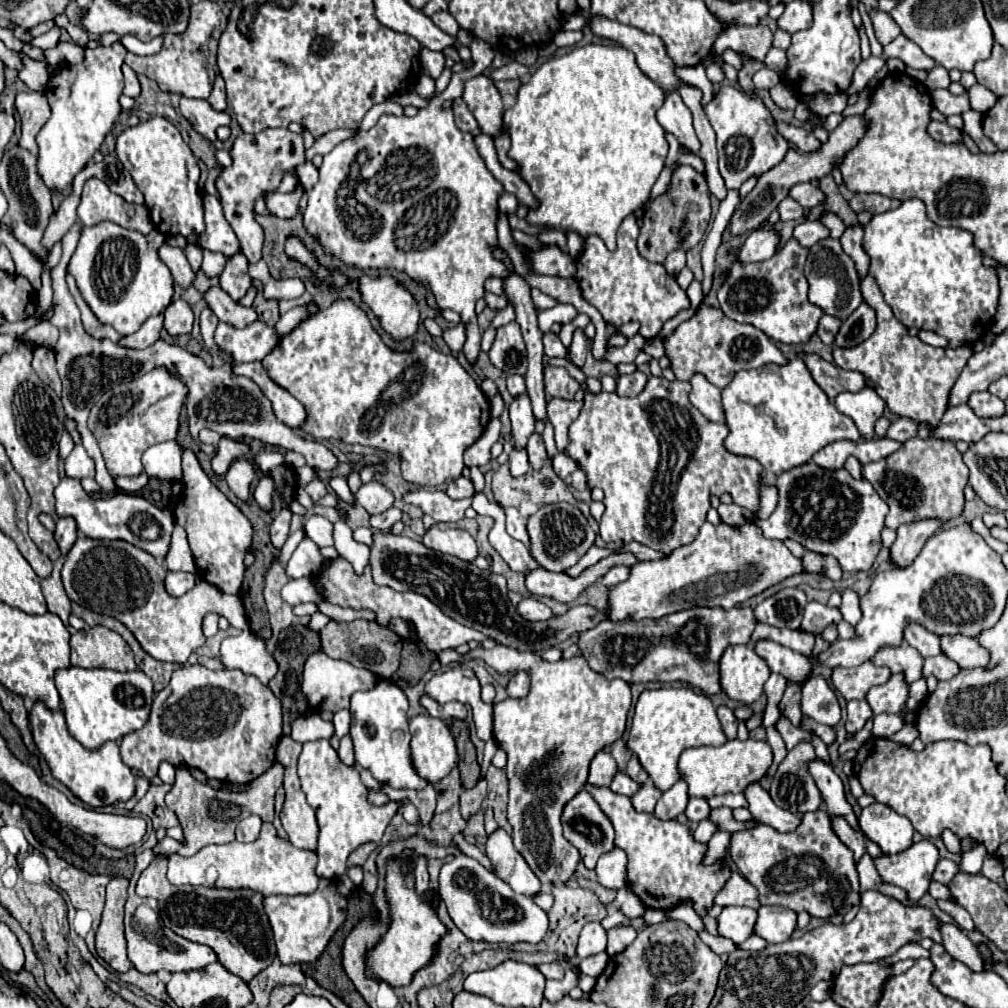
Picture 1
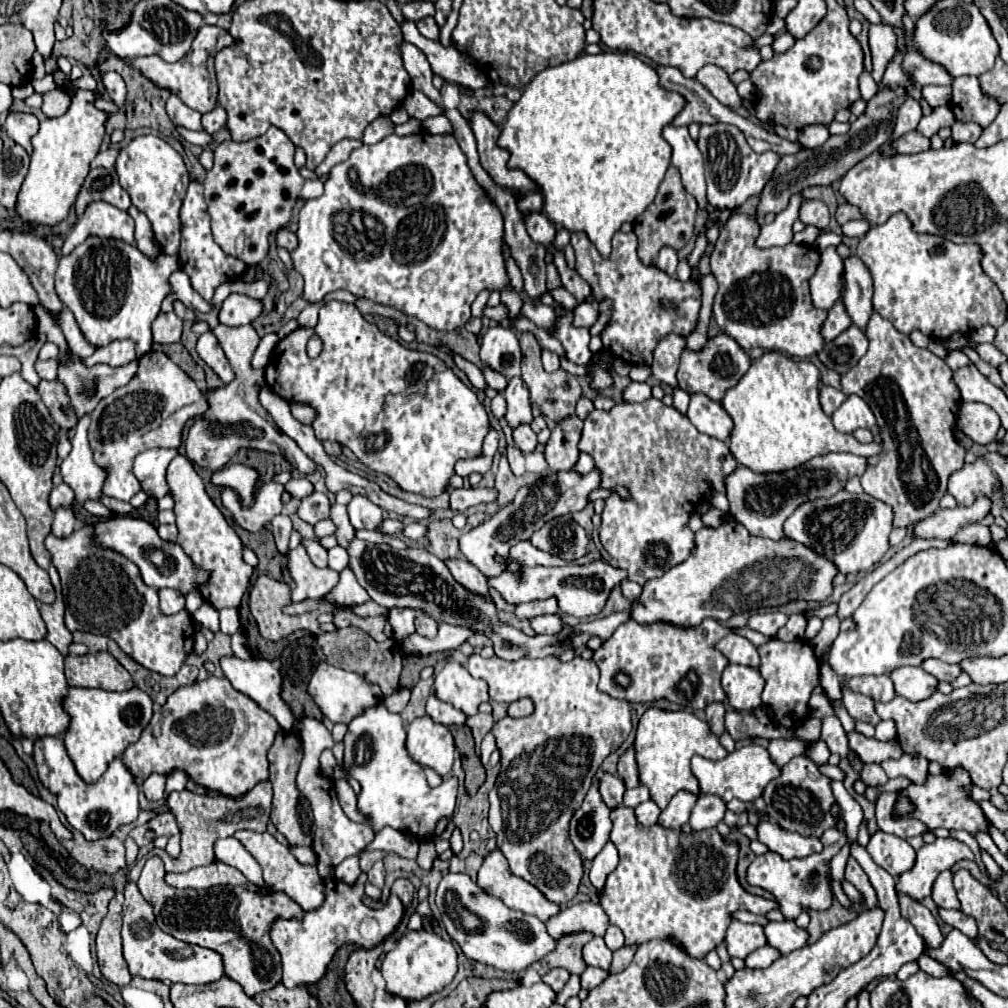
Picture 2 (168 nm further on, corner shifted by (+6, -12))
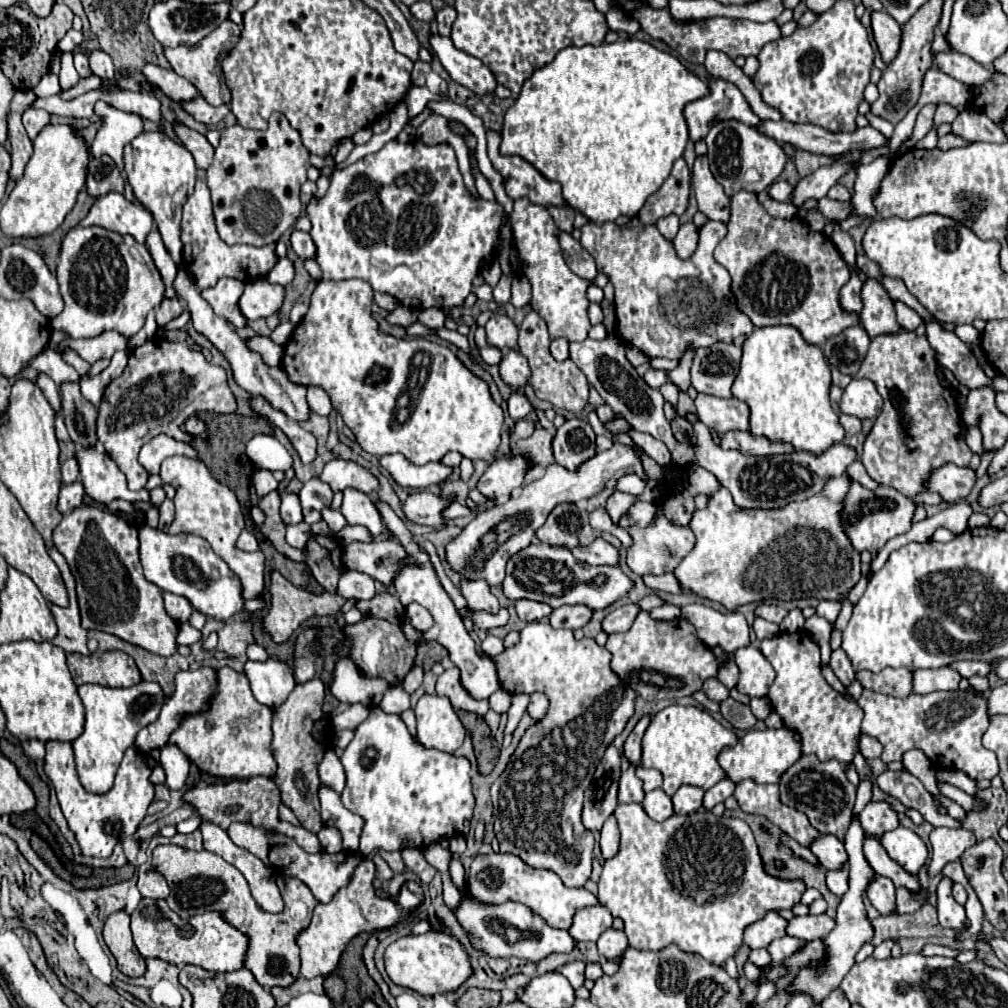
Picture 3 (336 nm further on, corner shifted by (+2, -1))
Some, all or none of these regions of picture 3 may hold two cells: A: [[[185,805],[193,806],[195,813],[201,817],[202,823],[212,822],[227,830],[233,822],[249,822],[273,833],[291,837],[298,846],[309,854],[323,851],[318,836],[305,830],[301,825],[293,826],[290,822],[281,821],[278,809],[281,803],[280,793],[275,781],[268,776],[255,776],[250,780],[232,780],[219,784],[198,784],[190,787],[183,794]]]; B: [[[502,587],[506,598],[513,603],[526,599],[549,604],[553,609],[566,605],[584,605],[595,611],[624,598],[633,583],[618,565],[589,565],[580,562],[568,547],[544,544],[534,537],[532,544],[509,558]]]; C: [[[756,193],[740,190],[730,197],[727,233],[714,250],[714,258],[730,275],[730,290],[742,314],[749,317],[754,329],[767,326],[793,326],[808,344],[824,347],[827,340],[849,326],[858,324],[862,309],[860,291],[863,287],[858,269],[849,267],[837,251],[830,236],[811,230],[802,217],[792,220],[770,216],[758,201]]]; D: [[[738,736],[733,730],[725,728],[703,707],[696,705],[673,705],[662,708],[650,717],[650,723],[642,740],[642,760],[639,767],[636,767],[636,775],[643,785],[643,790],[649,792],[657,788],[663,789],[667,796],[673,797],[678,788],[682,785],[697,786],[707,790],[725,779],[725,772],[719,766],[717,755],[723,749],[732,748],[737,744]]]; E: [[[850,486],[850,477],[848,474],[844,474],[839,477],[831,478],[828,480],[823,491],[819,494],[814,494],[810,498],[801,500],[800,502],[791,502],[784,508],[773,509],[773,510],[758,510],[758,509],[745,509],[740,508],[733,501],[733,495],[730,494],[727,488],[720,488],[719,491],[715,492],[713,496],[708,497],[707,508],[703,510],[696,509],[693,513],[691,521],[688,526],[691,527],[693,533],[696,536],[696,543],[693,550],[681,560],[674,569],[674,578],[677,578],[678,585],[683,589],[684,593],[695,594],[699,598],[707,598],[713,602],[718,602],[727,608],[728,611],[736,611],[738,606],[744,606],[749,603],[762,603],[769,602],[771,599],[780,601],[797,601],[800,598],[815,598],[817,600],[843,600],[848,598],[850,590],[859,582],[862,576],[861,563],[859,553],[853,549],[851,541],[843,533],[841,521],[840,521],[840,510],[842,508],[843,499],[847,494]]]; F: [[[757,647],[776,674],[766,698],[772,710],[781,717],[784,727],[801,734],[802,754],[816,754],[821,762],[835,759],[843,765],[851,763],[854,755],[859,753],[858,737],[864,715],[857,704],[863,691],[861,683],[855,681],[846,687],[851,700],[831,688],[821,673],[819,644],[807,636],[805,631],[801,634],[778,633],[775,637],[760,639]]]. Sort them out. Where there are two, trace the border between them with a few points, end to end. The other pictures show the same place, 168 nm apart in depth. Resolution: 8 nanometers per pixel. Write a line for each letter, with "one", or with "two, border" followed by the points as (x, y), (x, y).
A: one
B: one
C: two, border (850, 267), (848, 280), (839, 289), (837, 298), (838, 303), (846, 312), (858, 315)
D: two, border (640, 765), (656, 769), (661, 774), (661, 786)
E: one
F: one

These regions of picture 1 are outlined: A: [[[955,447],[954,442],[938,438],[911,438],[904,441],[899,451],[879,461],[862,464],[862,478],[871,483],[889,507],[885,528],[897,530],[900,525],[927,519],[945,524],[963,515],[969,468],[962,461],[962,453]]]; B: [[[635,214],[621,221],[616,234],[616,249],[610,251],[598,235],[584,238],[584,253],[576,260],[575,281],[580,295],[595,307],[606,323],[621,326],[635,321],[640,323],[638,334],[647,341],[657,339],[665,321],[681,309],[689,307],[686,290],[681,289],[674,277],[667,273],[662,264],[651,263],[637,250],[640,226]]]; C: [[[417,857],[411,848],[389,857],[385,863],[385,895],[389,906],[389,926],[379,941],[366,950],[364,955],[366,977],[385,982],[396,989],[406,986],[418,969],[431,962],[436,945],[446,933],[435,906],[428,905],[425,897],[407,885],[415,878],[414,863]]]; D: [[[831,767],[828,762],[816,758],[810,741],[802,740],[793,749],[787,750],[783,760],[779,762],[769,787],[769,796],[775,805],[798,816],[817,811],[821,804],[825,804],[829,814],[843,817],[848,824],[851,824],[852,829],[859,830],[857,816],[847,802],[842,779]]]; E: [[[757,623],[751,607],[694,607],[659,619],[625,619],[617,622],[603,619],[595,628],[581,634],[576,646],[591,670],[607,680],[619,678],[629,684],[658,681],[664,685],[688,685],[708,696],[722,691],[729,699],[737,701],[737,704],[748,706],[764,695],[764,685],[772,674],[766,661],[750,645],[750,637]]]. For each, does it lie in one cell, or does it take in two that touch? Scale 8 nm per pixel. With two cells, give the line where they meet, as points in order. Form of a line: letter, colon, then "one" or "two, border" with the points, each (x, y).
A: one
B: one
C: one
D: two, border (815, 759), (807, 765), (807, 769), (821, 795), (823, 803)
E: two, border (749, 645), (730, 644), (722, 652), (718, 660), (718, 677), (722, 690)

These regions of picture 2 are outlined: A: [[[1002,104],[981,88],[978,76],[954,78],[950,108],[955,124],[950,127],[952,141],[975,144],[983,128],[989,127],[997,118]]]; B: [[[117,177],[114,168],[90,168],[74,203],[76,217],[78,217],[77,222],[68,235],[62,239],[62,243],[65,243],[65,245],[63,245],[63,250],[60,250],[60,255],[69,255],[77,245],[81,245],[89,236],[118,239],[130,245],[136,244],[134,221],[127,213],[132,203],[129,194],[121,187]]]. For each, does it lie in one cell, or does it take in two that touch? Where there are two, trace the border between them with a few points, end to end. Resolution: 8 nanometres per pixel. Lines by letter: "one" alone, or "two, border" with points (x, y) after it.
A: two, border (956, 120), (976, 122), (982, 128)
B: two, border (126, 211), (105, 200), (93, 200), (84, 209), (79, 218)

